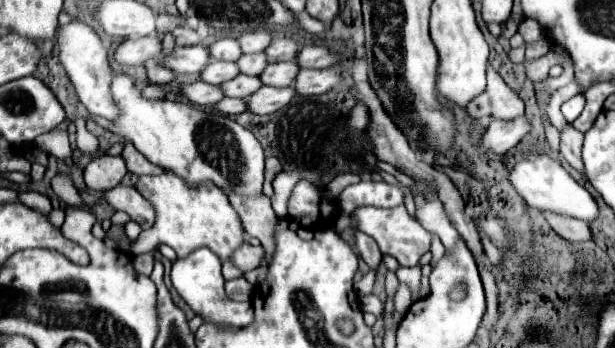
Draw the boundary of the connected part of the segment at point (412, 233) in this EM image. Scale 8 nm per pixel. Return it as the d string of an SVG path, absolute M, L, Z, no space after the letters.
M362 205L362 207L356 207L356 211L350 215L350 219L356 223L356 229L360 229L366 235L370 235L378 243L382 253L396 257L400 265L414 267L414 265L418 265L420 257L426 251L430 251L432 233L426 231L416 219L412 219L404 205L402 207L394 207L394 209L380 209L380 207Z

